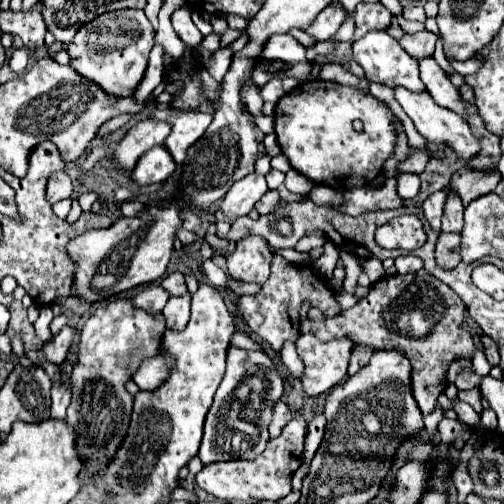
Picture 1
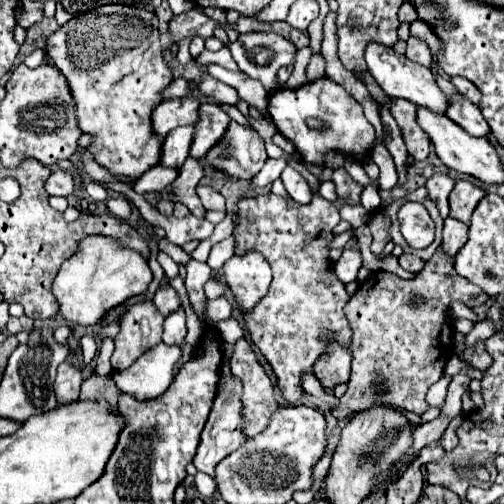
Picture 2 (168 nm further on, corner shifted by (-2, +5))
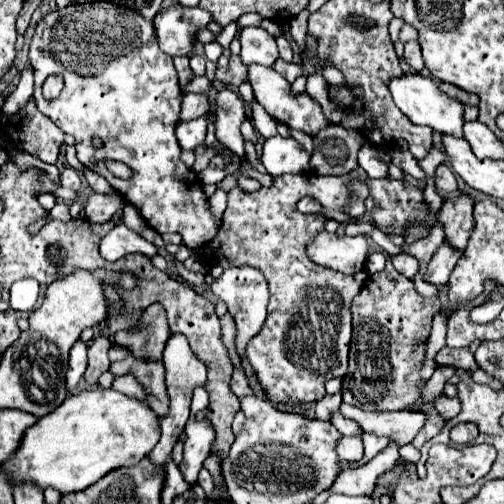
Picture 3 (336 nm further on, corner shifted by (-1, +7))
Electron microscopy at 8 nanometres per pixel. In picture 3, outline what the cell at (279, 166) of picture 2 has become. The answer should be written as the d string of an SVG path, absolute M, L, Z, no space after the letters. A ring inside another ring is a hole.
M277 134L265 140L261 162L271 176L299 174L309 170L309 152L297 140Z

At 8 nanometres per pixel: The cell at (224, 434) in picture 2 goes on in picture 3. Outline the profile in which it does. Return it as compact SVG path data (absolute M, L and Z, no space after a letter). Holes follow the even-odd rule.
M201 420L201 422L189 422L185 428L185 434L187 434L187 440L185 440L185 452L183 452L179 470L187 484L195 484L197 474L203 468L205 458L209 456L211 444L215 440L215 432L211 424Z

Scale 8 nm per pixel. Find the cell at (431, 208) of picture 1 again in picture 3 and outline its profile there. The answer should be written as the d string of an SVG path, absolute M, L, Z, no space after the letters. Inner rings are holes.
M441 164L435 172L435 186L443 192L455 192L457 190L457 178L453 174L453 170L445 164Z

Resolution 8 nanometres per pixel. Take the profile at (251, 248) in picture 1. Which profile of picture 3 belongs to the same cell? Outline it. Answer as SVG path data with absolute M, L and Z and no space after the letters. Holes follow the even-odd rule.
M251 266L227 268L227 270L223 270L223 274L219 278L213 280L213 284L209 286L209 290L217 298L225 300L225 304L229 308L229 314L233 316L233 320L237 324L237 338L235 338L237 354L239 354L239 358L245 358L245 350L247 350L249 340L259 334L259 330L265 324L265 316L267 316L269 288L267 288L267 282L265 282L263 274L259 270L255 270L255 268L251 268Z

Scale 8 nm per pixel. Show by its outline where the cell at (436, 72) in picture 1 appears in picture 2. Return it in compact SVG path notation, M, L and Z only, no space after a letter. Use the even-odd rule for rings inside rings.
M456 94L454 98L450 98L446 110L448 110L446 116L452 118L458 126L462 126L468 134L486 136L490 132L484 116L480 114L480 108L472 104L468 98L464 98L462 94Z

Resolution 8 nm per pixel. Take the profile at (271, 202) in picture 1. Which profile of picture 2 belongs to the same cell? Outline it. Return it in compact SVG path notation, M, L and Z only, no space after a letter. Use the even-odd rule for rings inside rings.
M344 168L334 170L332 182L336 184L338 196L344 198L330 202L320 194L314 194L310 204L300 206L274 194L260 194L254 198L242 198L238 202L240 224L234 230L236 252L262 252L274 272L268 294L256 304L256 308L244 312L246 328L252 336L252 342L272 364L278 386L284 390L284 398L290 404L294 404L302 392L300 372L312 372L312 364L324 352L326 344L318 340L320 330L334 330L334 340L342 346L350 346L352 338L350 326L342 312L350 296L344 290L344 284L332 272L326 244L334 238L332 228L340 222L340 206L348 202L360 204L360 192L364 188L354 182Z

